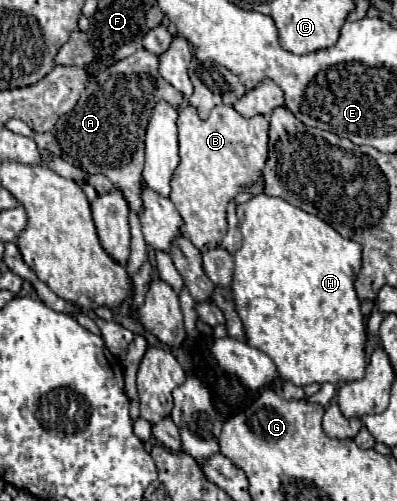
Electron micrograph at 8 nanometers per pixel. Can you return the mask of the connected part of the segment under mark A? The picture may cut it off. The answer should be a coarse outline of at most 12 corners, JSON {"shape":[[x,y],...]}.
{"shape":[[138,48],[100,72],[40,150],[110,178],[140,212],[156,100],[184,98]]}

